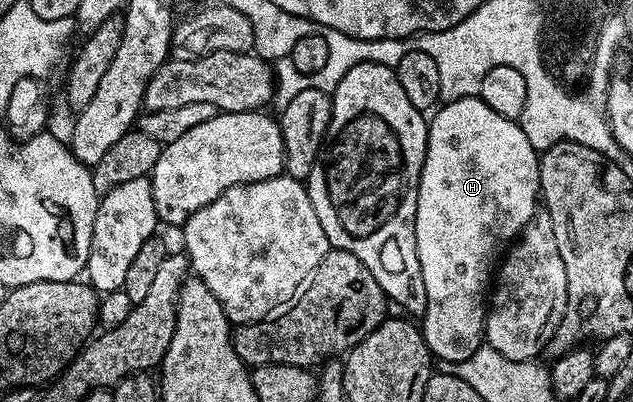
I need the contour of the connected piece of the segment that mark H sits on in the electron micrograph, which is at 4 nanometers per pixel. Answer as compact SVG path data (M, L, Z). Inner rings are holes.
M467 96L441 103L431 113L428 120L428 149L420 175L418 186L418 210L416 211L416 258L422 266L422 282L426 282L426 310L422 317L422 331L428 350L437 361L447 360L450 366L461 364L474 350L482 346L482 333L486 319L486 297L490 292L490 285L494 280L494 269L498 261L505 255L506 249L519 237L520 233L532 223L537 215L540 195L540 157L537 149L531 145L519 123L510 118L502 118L482 102L479 96Z

